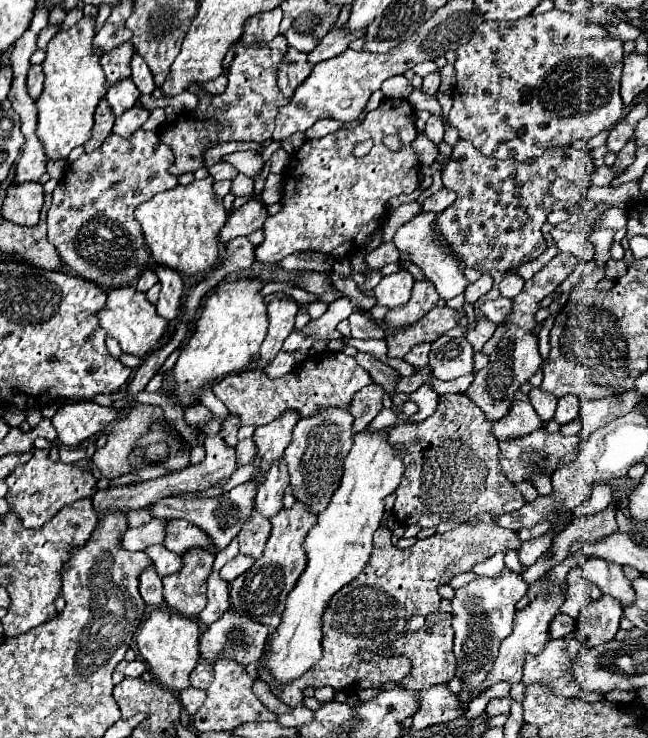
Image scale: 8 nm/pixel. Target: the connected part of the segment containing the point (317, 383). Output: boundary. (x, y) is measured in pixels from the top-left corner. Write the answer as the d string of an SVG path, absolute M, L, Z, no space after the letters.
M321 351L311 353L307 361L303 361L303 365L297 365L285 377L269 379L261 367L227 375L219 381L219 385L213 387L213 393L225 403L225 407L233 415L241 417L241 425L265 425L277 419L287 409L297 409L301 417L315 415L321 407L349 409L353 395L371 383L371 375L363 371L363 367L359 367L355 359L343 353Z

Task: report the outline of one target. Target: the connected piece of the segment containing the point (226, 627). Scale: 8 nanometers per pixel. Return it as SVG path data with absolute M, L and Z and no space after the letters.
M229 609L223 613L221 619L217 619L215 623L211 623L205 629L205 633L201 635L201 641L199 641L199 653L203 659L207 659L211 663L215 663L217 659L231 659L231 661L237 661L241 665L257 663L263 655L267 635L269 635L269 627Z

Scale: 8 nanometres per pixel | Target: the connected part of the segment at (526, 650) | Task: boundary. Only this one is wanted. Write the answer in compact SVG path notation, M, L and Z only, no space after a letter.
M537 597L529 607L525 607L523 611L517 611L517 613L515 613L513 633L501 643L501 647L499 647L499 657L497 657L493 669L489 671L487 679L485 679L479 687L471 689L471 695L473 695L473 697L483 695L485 691L489 691L489 689L491 689L495 683L499 683L499 681L507 681L507 683L511 683L511 685L517 685L517 683L521 681L521 671L523 671L525 655L529 655L529 653L531 653L531 655L537 655L537 653L543 651L545 643L549 641L549 639L547 639L547 625L549 625L551 619L559 613L559 607L563 605L563 601L565 601L565 597L551 597L551 599Z

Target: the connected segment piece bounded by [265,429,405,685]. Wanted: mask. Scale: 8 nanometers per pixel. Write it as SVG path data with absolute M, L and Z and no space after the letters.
M379 429L379 431L361 431L361 433L353 435L353 447L345 457L343 477L341 477L339 489L335 489L335 493L331 495L329 505L323 509L323 513L319 513L319 521L313 525L313 529L309 531L309 535L305 539L307 569L299 577L295 589L287 597L287 609L283 613L281 625L269 635L269 641L267 641L265 665L269 667L269 673L275 677L275 681L279 685L285 685L285 683L301 677L323 655L323 649L321 649L321 637L323 637L321 635L321 615L323 615L323 609L325 609L327 601L341 587L351 583L365 569L365 565L369 563L371 547L373 547L373 533L381 525L381 517L383 517L383 509L385 509L385 497L391 495L397 489L397 485L403 477L403 471L405 471L405 467L403 467L401 449L397 445L393 445L383 435L383 429Z

